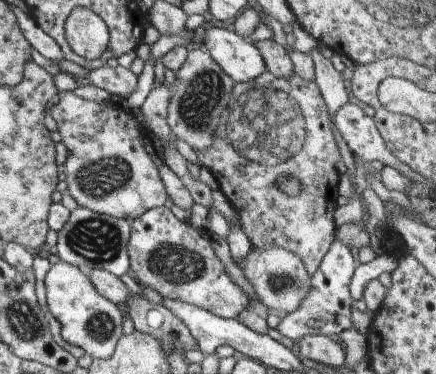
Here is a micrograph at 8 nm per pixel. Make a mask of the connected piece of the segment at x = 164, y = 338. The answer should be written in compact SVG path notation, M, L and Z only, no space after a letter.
M133 294L128 299L127 307L133 330L158 339L165 358L170 349L178 349L184 355L186 351L198 347L188 327L166 307Z

